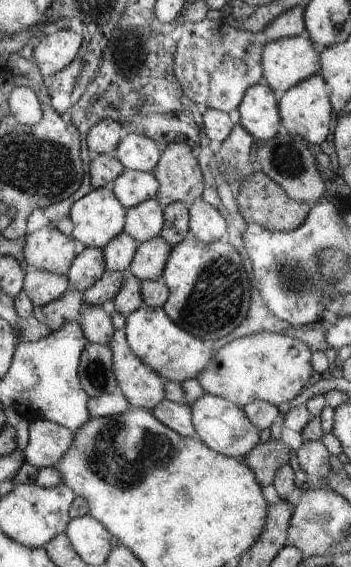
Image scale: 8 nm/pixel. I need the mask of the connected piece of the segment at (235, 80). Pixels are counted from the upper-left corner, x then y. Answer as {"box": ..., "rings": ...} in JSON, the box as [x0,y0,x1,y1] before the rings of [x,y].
{"box":[174,18,263,113],"rings":[[[204,18],[202,21],[196,23],[185,21],[174,55],[175,77],[177,77],[179,85],[183,87],[184,94],[193,103],[197,105],[203,103],[207,108],[229,113],[239,107],[245,91],[249,87],[259,83],[259,79],[263,77],[263,46],[254,33],[247,30],[235,29],[235,27],[231,27],[223,19],[210,20]]]}

